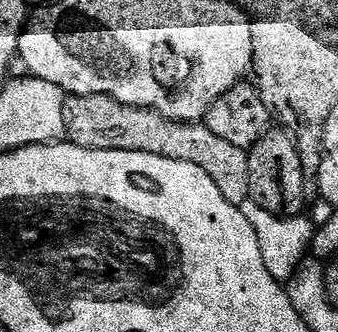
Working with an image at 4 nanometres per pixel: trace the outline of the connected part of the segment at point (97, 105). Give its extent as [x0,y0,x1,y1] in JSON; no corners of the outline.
[65,94,252,206]

